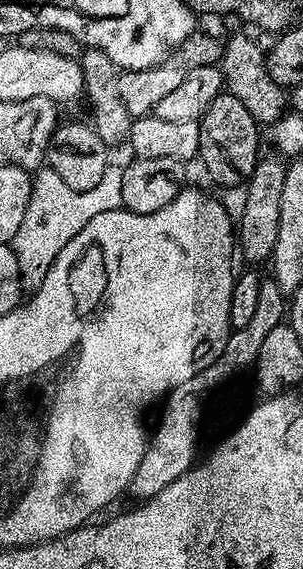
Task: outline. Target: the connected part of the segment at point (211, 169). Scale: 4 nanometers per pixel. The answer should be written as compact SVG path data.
M229 92L221 93L199 119L198 161L203 161L207 174L219 186L242 187L255 170L261 157L259 151L260 123L245 109L245 104Z

